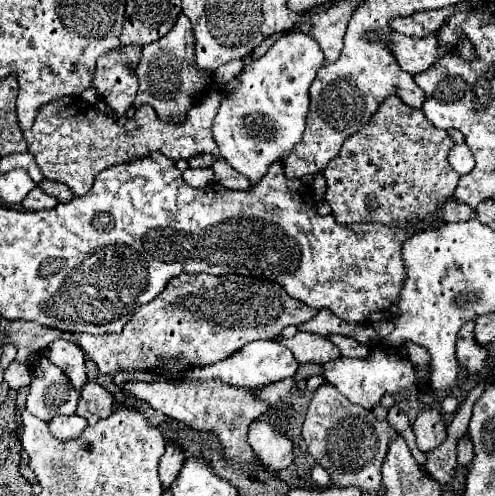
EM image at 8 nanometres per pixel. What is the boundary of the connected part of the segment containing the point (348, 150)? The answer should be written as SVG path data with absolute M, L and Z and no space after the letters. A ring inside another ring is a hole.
M390 94L376 114L370 118L370 124L366 128L358 130L354 136L350 136L336 158L332 158L324 170L326 176L326 202L332 208L334 218L340 224L354 224L354 222L380 222L380 224L398 224L400 228L418 222L418 220L430 220L434 214L434 208L444 208L442 218L444 222L458 222L458 220L470 220L476 218L476 212L468 208L466 204L452 202L452 192L458 184L456 170L448 164L448 148L452 146L452 138L446 130L434 128L422 110L412 108L400 100L400 96Z

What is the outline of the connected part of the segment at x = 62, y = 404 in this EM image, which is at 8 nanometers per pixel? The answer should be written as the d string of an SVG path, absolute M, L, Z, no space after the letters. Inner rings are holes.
M34 356L38 366L32 374L26 410L36 418L50 422L56 416L76 414L80 394L68 384L68 378L50 360Z

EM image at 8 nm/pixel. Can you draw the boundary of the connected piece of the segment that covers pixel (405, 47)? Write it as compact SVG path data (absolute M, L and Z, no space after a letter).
M392 32L388 38L388 46L398 62L398 66L408 74L420 74L436 64L442 56L450 52L448 46L440 46L438 34L428 34L424 38L406 36L400 32Z

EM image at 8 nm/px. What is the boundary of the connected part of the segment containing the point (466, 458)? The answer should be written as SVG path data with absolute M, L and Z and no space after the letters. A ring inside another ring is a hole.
M468 434L458 440L456 454L458 454L458 464L460 464L460 466L466 468L466 466L472 464L472 460L474 460L474 446L472 446L472 440L470 440Z

